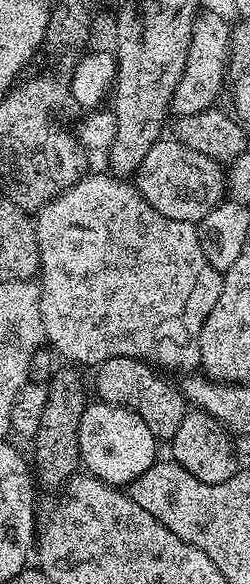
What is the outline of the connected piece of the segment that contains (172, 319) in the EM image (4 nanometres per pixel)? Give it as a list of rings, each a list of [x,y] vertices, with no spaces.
[[[90,172],[79,182],[72,184],[72,188],[68,188],[63,194],[41,206],[36,212],[33,224],[40,267],[40,285],[38,288],[40,316],[44,324],[46,342],[52,347],[55,355],[63,354],[69,359],[67,360],[69,363],[77,364],[76,362],[79,362],[80,365],[91,366],[91,368],[97,368],[103,362],[113,358],[141,358],[143,362],[151,363],[163,371],[194,372],[201,367],[202,361],[197,348],[198,337],[202,331],[204,320],[212,312],[216,300],[220,300],[223,271],[212,268],[212,264],[208,264],[208,256],[204,256],[204,248],[200,248],[198,227],[195,223],[170,220],[168,216],[162,216],[160,212],[156,212],[156,208],[152,208],[152,204],[148,204],[148,200],[144,200],[144,196],[138,187],[129,181],[116,178],[109,172],[103,172],[103,174]]]

